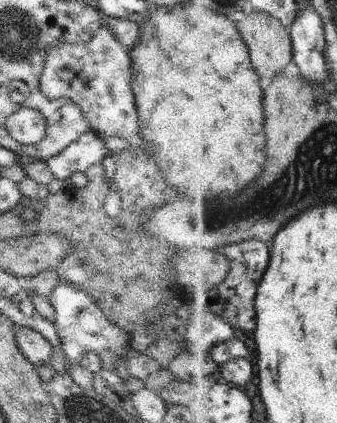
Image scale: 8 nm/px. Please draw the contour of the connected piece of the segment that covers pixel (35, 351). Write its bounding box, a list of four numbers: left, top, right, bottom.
[16,327,52,368]

